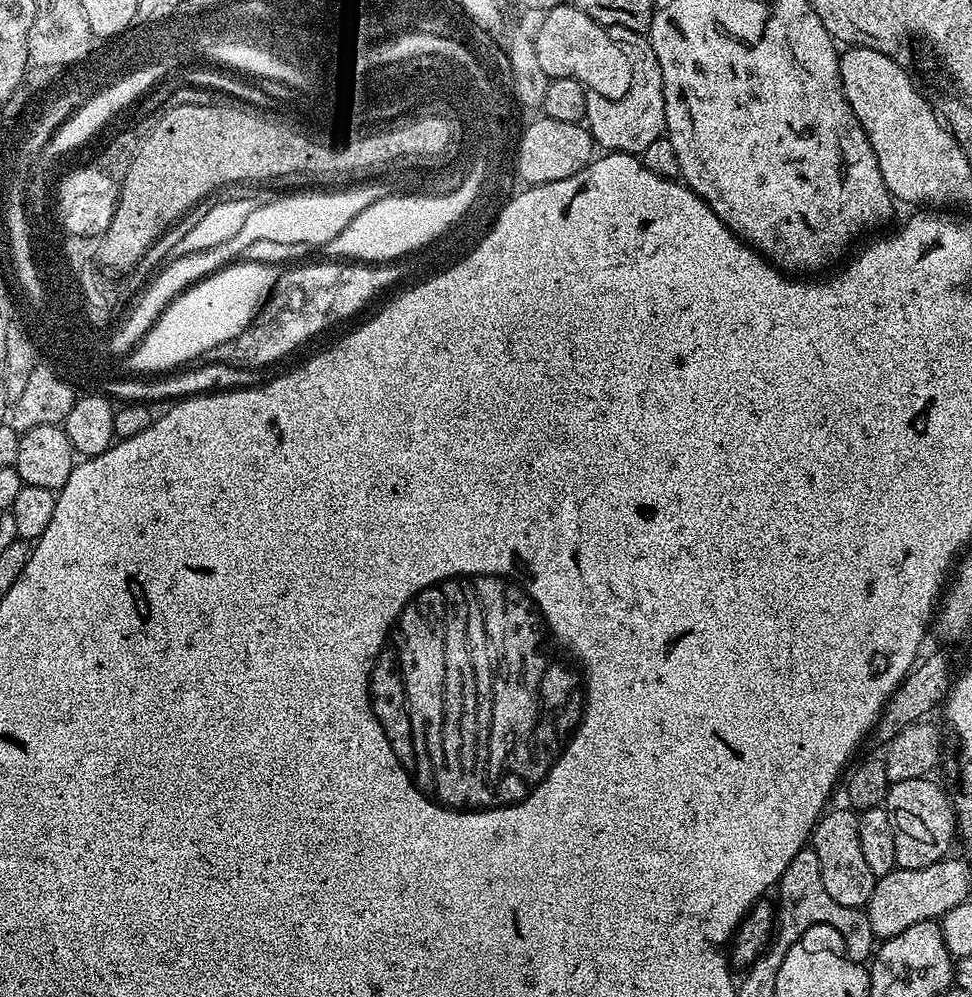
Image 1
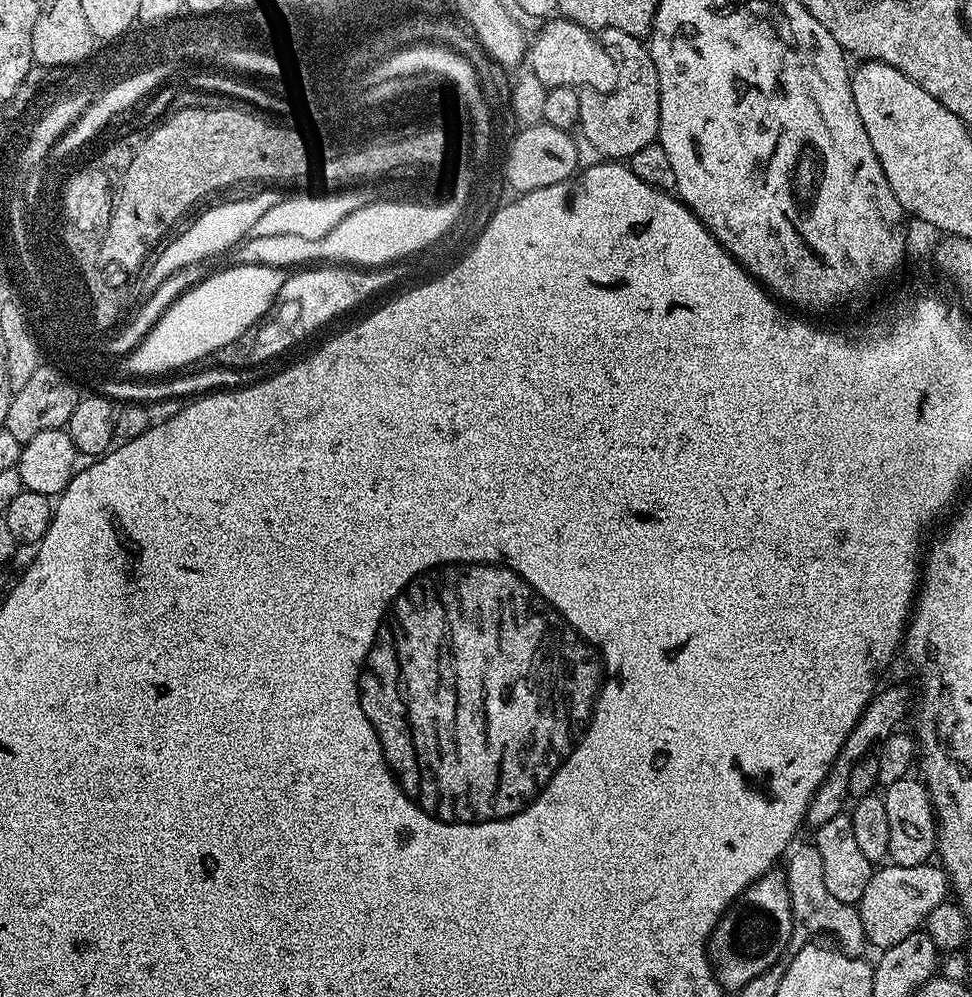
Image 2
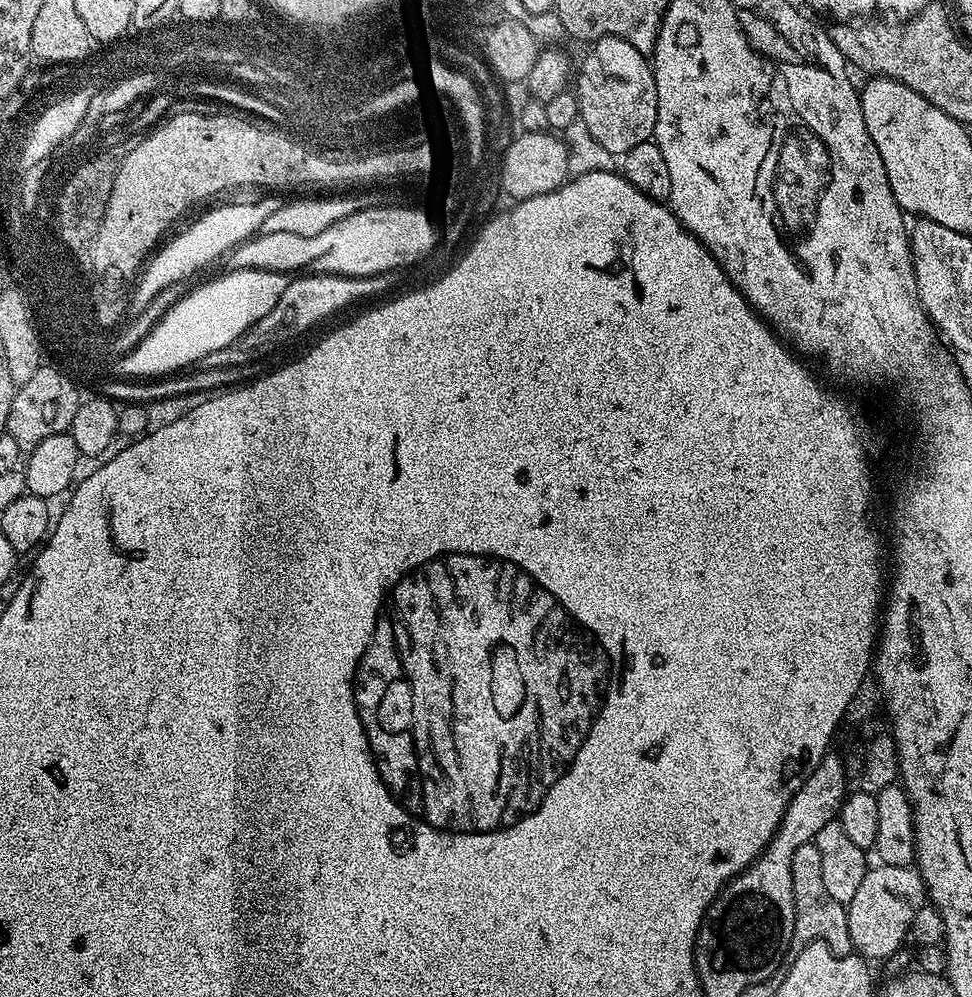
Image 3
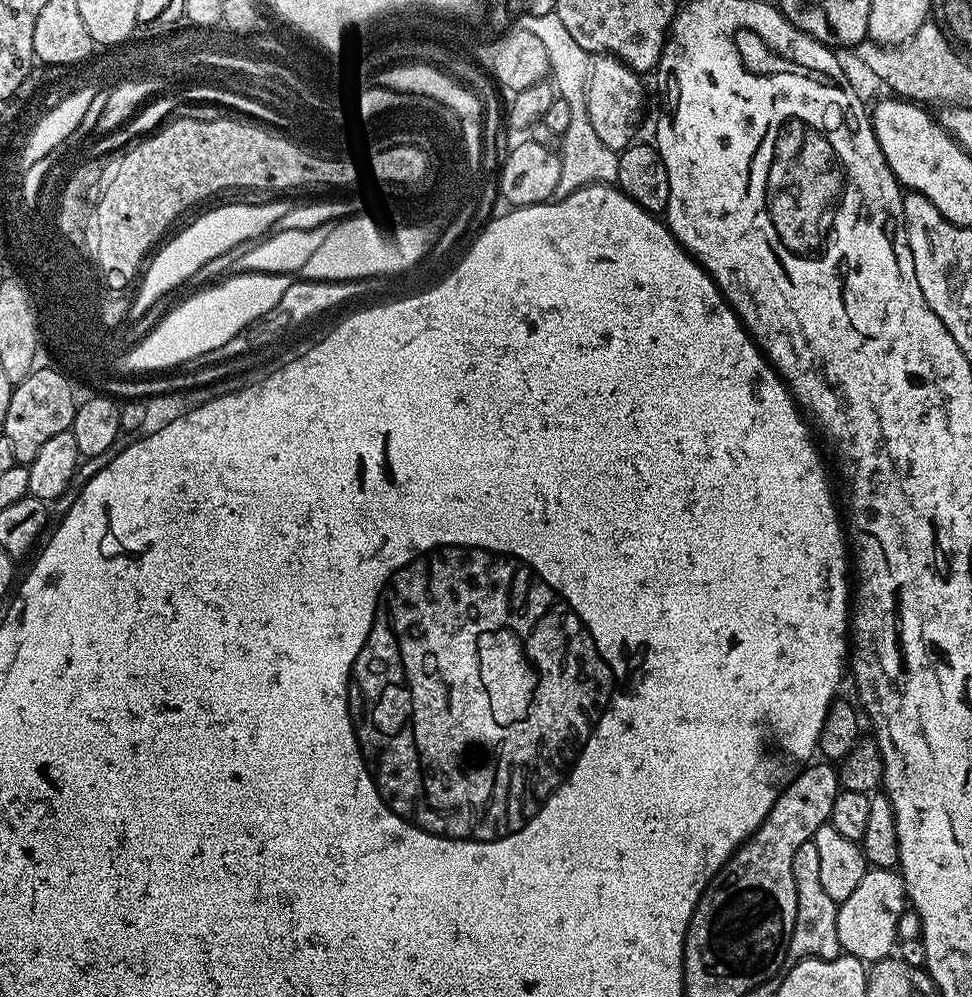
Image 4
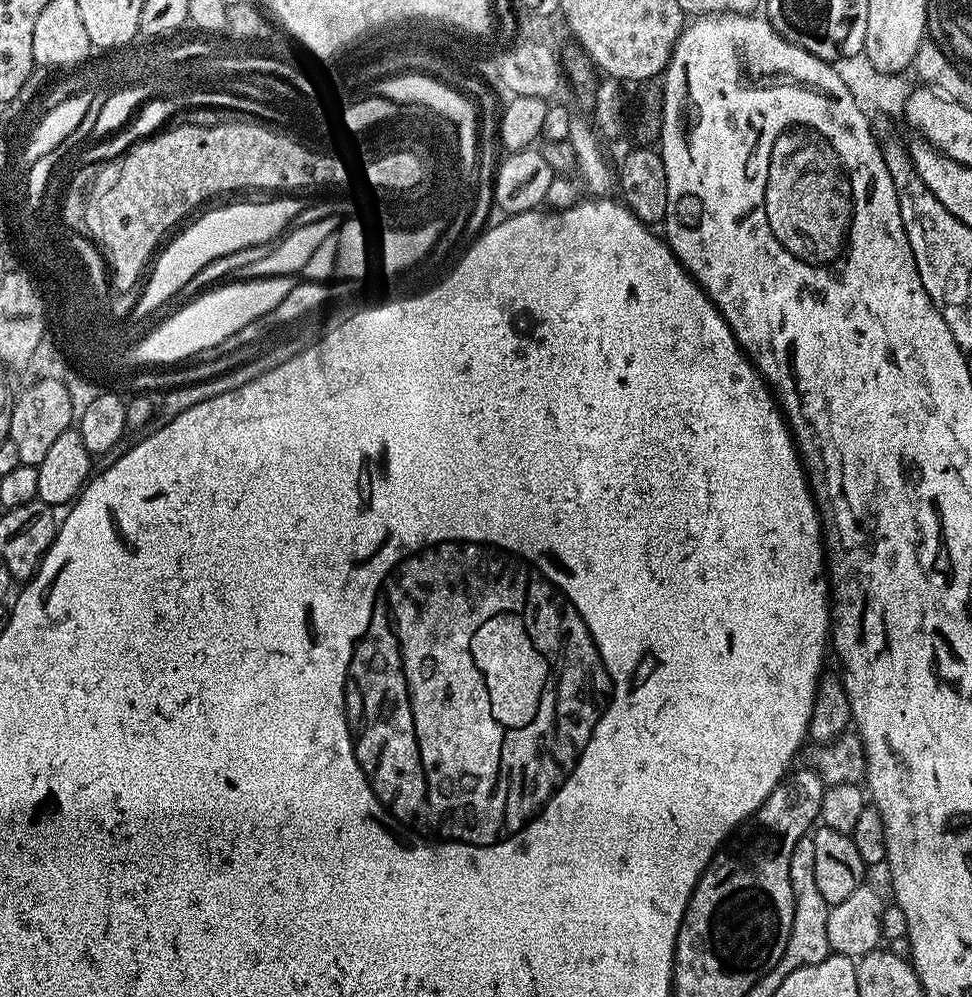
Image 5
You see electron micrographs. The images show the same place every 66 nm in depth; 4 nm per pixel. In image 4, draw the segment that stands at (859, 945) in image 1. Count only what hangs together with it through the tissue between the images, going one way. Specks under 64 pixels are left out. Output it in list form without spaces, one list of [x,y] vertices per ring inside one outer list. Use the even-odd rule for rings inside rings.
[[[815,839],[802,842],[794,854],[794,886],[798,890],[798,918],[794,918],[794,934],[790,934],[788,943],[788,960],[833,960],[842,955],[838,942],[838,907],[837,901],[826,894],[822,887],[818,846]]]

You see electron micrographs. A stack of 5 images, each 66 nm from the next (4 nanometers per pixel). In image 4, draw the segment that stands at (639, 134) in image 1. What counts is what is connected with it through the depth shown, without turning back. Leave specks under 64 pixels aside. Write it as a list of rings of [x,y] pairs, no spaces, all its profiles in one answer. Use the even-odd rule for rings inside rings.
[[[600,54],[592,61],[592,73],[588,93],[587,109],[595,133],[610,150],[621,153],[637,139],[640,115],[644,112],[644,84],[641,73],[629,68],[614,56]]]

